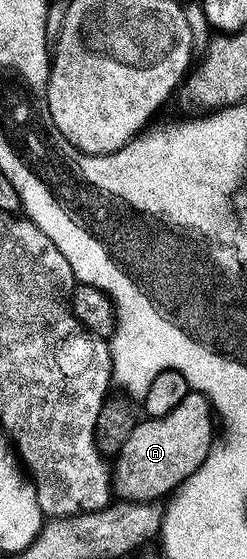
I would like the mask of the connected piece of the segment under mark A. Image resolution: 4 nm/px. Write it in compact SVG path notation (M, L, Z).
M189 390L170 414L162 414L162 418L150 416L137 422L114 457L116 465L113 463L110 468L110 483L115 495L124 502L156 502L159 496L164 498L176 491L202 462L206 462L211 452L214 443L212 416L214 420L211 400L202 392Z

